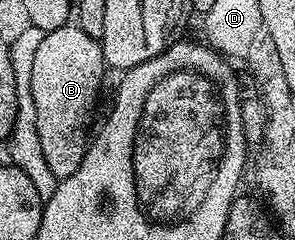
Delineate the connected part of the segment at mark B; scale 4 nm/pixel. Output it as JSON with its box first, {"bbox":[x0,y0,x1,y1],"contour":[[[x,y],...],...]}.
{"bbox":[31,24,107,180],"contour":[[[75,24],[46,32],[43,44],[39,44],[39,49],[35,51],[35,60],[31,64],[31,92],[35,99],[35,117],[39,123],[39,144],[43,144],[43,156],[47,156],[47,164],[59,180],[71,176],[71,172],[75,172],[75,168],[83,164],[87,149],[85,129],[93,118],[93,109],[97,106],[105,73],[107,67],[100,41],[87,36],[87,32],[83,32]]]}

